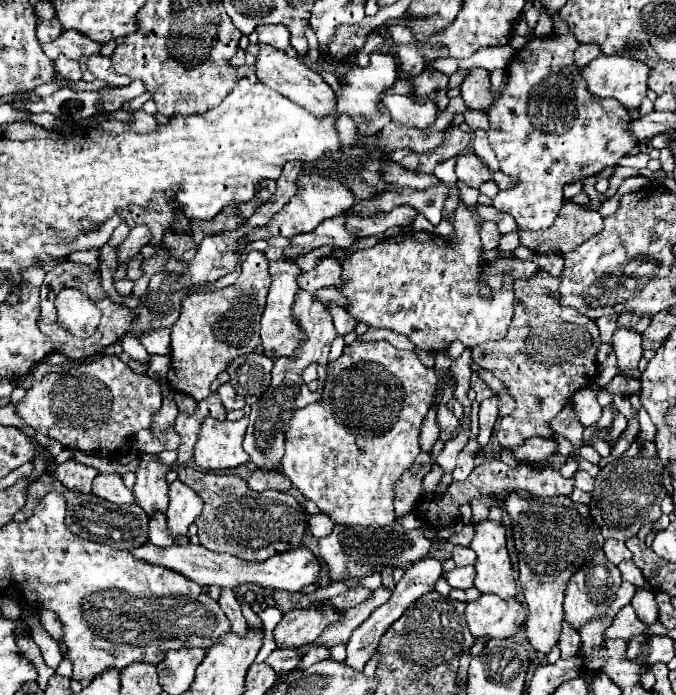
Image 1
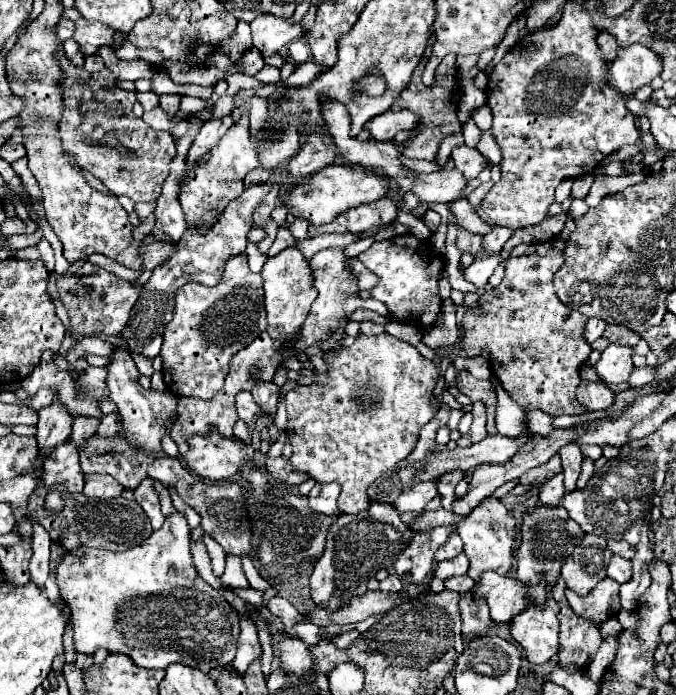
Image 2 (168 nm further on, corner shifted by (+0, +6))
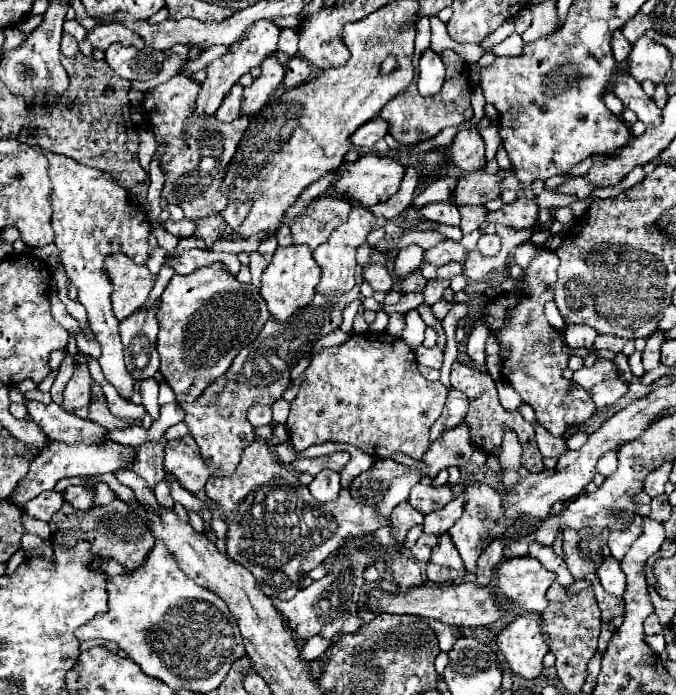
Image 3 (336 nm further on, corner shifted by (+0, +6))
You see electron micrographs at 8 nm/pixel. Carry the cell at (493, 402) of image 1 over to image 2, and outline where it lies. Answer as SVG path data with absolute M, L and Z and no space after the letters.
M475 402L471 414L473 414L473 424L471 424L469 432L467 432L465 436L461 436L461 438L465 438L465 440L461 440L461 438L457 440L457 446L459 446L459 448L473 446L475 442L479 442L481 438L487 436L487 430L485 430L485 406L481 406L481 402Z

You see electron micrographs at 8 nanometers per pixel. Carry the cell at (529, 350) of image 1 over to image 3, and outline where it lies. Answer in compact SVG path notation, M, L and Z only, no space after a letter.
M535 252L529 266L523 268L523 276L515 280L517 288L513 292L501 292L495 298L483 300L471 314L473 324L483 322L495 336L499 348L509 350L509 356L503 360L501 368L503 378L519 392L523 402L535 410L541 426L553 436L561 436L569 424L581 424L595 412L589 392L563 378L571 354L585 359L589 355L589 348L576 349L574 352L569 350L563 340L565 330L553 328L543 312L543 306L553 300L557 266L559 258L555 252Z

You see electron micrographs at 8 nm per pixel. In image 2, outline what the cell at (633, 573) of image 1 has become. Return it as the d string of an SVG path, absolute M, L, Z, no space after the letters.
M613 556L611 558L611 562L607 566L607 576L609 578L613 578L619 584L625 584L625 582L631 580L631 574L633 572L631 572L631 562L629 560L625 560L621 556Z

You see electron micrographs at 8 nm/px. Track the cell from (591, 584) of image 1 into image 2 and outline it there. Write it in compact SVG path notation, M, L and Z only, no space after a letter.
M585 534L575 550L565 558L561 568L561 576L567 582L567 588L585 596L589 594L597 582L607 576L607 564L611 554L607 550L607 542L603 536Z

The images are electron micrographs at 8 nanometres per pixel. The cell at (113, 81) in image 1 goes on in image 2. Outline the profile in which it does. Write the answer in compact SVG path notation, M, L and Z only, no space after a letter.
M103 46L97 54L105 60L105 66L115 74L117 80L139 80L139 78L151 78L153 66L145 60L119 60L115 50L111 46Z

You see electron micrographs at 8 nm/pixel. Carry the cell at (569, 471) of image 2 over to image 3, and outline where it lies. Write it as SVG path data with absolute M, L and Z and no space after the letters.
M537 426L535 432L537 432L537 436L535 436L537 446L545 458L561 458L561 454L567 452L567 444L563 438L555 438L543 426Z

